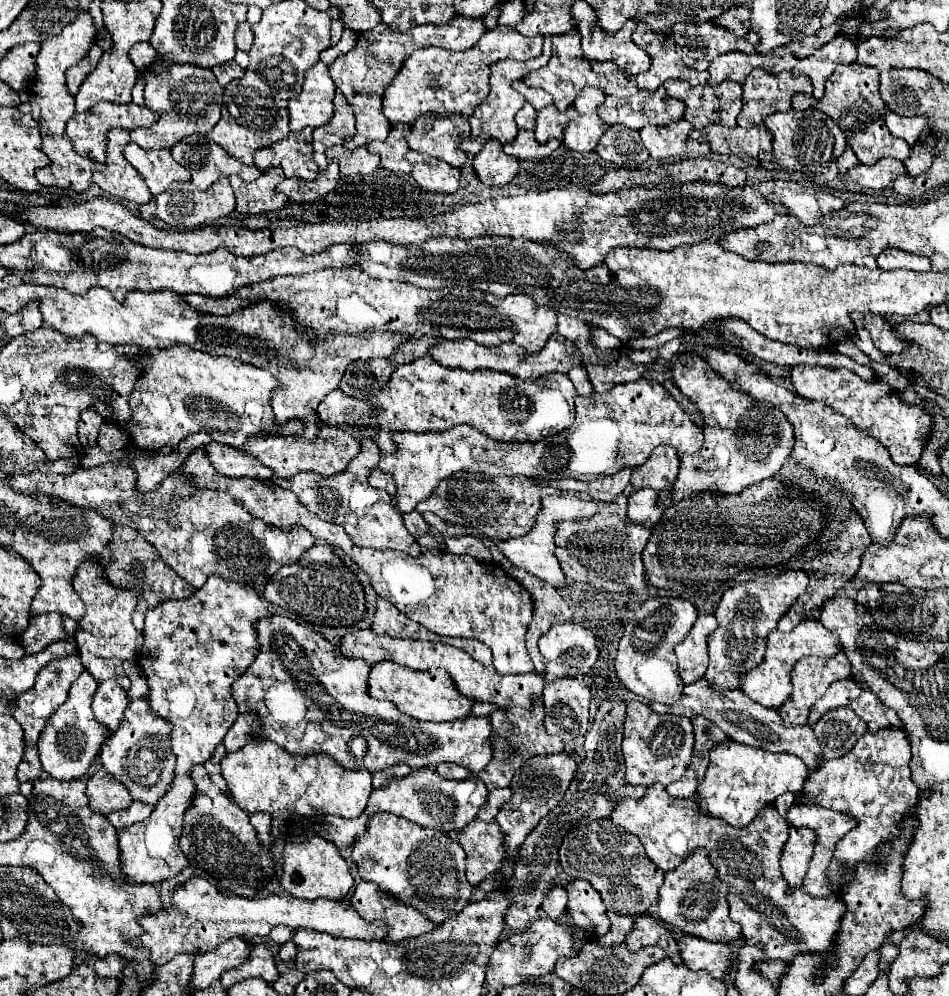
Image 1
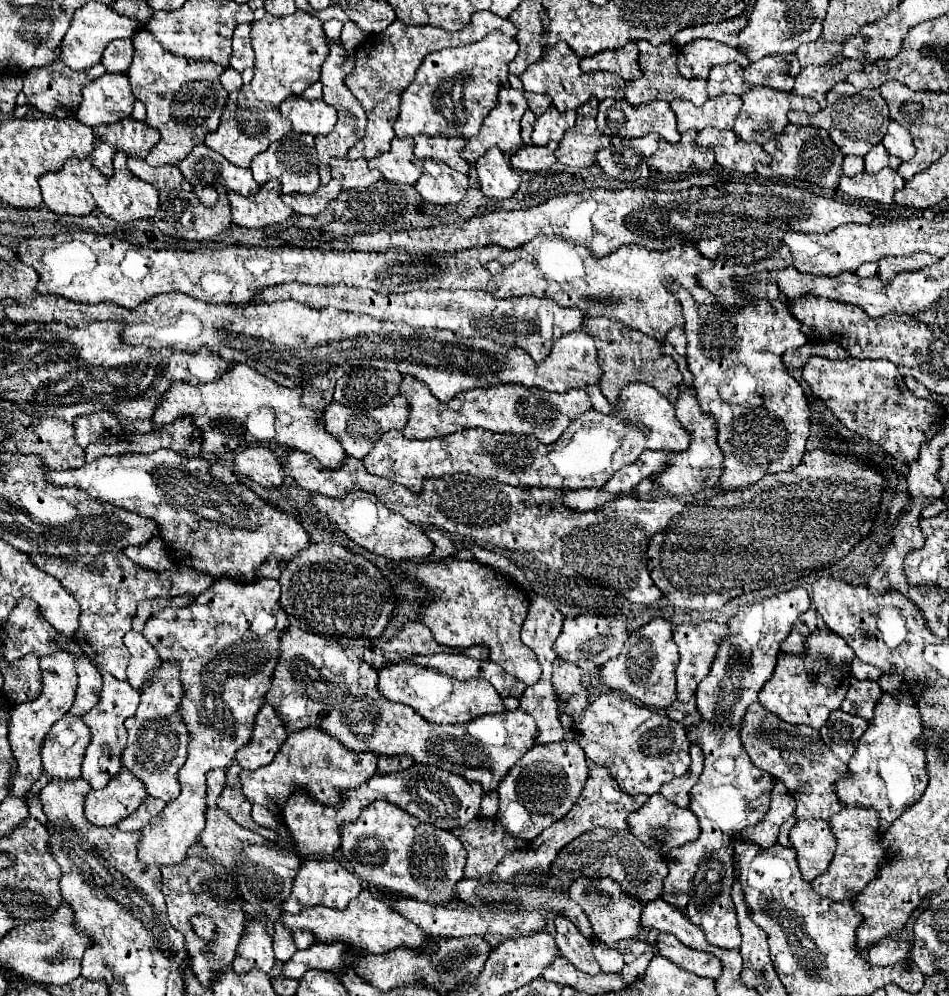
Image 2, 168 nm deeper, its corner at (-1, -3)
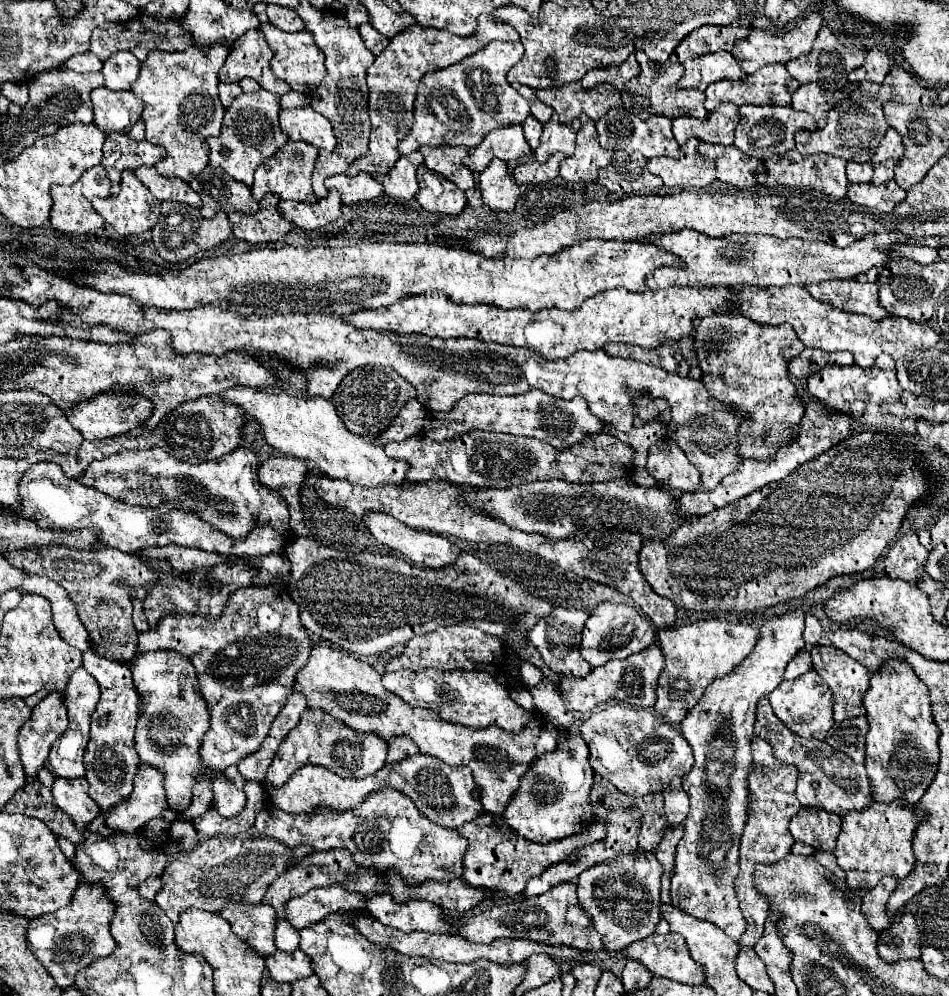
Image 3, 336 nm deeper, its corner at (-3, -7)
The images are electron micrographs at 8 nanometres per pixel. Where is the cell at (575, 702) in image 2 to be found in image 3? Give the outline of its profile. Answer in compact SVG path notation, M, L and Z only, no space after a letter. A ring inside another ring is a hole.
M554 607L552 613L544 619L538 621L538 625L528 633L528 641L538 649L546 665L556 673L556 675L576 675L584 677L590 673L590 665L580 657L578 645L580 645L580 633L584 629L584 623L588 619L588 613L578 611L578 609L564 609L564 607Z

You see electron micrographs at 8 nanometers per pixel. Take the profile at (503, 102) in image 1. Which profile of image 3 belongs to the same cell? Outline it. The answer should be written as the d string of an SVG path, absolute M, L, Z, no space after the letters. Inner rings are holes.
M500 125L492 129L492 133L488 133L488 137L484 137L484 141L476 149L470 151L470 155L466 157L466 167L474 173L480 173L496 157L510 163L530 153L532 149L524 137L522 125Z

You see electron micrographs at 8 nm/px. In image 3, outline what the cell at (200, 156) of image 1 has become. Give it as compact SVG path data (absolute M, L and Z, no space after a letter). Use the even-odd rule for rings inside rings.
M208 165L200 177L194 177L190 181L190 187L202 197L202 215L214 217L218 211L224 213L256 213L258 203L252 197L252 191L248 185L228 177L224 169Z

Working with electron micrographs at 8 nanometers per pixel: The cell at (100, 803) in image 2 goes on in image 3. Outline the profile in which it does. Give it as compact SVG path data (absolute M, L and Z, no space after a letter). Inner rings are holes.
M140 765L134 791L128 801L120 801L112 813L104 813L104 823L122 833L136 833L168 807L162 787L162 773L150 765Z

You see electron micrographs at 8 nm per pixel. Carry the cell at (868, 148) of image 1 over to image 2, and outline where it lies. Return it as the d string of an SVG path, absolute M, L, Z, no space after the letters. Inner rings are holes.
M882 143L876 145L874 149L870 149L870 153L864 157L866 161L866 173L878 173L880 169L896 169L902 161L898 161L898 157L892 157L886 153L886 149L882 149Z

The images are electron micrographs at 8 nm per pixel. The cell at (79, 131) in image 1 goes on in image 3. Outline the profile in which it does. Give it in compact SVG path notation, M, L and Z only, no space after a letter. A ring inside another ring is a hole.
M108 133L102 151L102 165L112 181L112 193L120 191L120 175L124 169L134 171L142 165L152 167L164 157L164 149L160 145L152 145L146 139L136 141L126 133Z

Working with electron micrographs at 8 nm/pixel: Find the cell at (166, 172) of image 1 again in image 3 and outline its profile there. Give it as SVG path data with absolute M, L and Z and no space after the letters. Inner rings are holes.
M140 167L134 173L154 193L158 201L180 201L202 207L200 195L194 193L186 181L180 181L178 177L162 177L156 173L154 167Z

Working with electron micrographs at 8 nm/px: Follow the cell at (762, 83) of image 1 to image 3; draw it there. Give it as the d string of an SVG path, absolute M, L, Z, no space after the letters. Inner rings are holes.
M742 105L740 107L740 123L736 127L736 139L734 145L758 159L768 159L776 153L786 153L794 149L794 133L798 129L816 129L816 121L810 113L796 111L790 105L778 107L778 105Z

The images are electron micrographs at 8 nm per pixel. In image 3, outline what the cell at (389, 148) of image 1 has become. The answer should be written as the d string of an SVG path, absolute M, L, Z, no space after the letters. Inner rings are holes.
M416 151L410 153L408 157L400 157L388 173L376 175L376 179L382 181L384 185L384 193L396 199L412 199L418 193L416 169L420 163L422 163L422 153Z

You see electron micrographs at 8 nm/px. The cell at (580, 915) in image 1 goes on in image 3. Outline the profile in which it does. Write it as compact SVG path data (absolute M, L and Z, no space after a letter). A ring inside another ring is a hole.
M652 853L598 863L578 877L578 901L594 921L608 951L620 951L632 941L654 933L660 921L660 875L662 865Z

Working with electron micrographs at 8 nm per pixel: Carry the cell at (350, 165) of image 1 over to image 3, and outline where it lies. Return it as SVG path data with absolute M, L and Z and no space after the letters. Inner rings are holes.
M360 173L356 177L348 177L348 175L328 177L324 181L324 185L326 185L326 189L340 191L342 203L346 203L346 205L352 205L358 201L368 201L382 193L380 181L376 181L370 173Z

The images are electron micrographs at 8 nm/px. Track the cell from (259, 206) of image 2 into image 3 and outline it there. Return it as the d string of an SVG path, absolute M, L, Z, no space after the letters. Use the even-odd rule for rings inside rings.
M266 193L260 201L258 213L232 213L230 223L234 235L248 243L272 243L282 239L292 229L292 223L282 217L282 213L278 211L278 203L280 199L276 197L276 193Z

